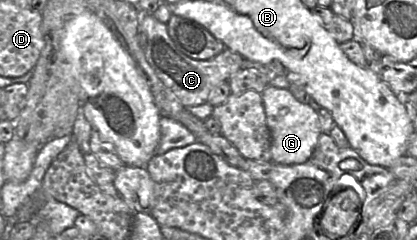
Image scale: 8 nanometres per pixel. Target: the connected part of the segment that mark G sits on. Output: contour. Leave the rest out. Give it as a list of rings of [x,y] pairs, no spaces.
[[[268,85],[261,94],[271,133],[271,162],[283,165],[305,163],[311,157],[321,134],[318,112],[297,100],[289,89]]]

